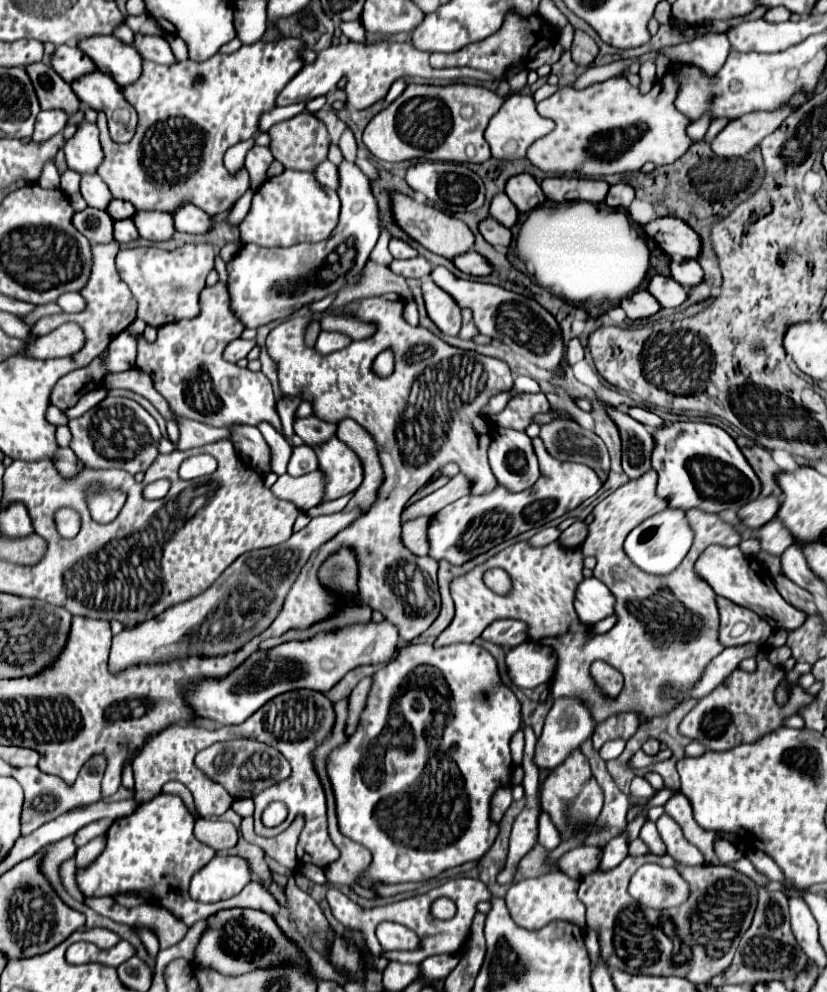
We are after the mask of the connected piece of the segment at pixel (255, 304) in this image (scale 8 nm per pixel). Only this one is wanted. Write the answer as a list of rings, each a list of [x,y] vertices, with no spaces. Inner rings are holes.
[[[342,160],[338,166],[338,196],[342,200],[342,212],[340,212],[340,222],[334,228],[332,236],[324,244],[294,244],[290,248],[260,248],[256,244],[244,244],[236,256],[226,264],[228,270],[228,292],[230,292],[230,310],[234,316],[244,324],[244,328],[260,328],[272,320],[288,318],[296,310],[318,302],[326,298],[328,294],[336,294],[344,284],[348,284],[352,278],[356,278],[372,248],[376,246],[376,240],[380,236],[378,228],[378,210],[376,210],[376,200],[370,192],[370,180],[368,176],[348,160]]]

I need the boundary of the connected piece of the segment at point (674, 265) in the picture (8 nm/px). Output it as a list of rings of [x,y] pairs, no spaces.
[[[670,258],[670,276],[684,288],[690,288],[702,280],[702,268],[694,258]]]

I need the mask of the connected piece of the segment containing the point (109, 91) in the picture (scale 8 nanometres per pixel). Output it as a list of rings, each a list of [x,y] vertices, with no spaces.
[[[94,70],[92,74],[76,78],[70,86],[82,104],[94,110],[104,110],[104,114],[108,116],[110,136],[118,144],[132,140],[136,128],[136,114],[132,106],[122,98],[118,84],[110,76]]]

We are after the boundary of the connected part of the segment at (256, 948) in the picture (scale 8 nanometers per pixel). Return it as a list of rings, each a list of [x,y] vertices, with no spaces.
[[[242,908],[222,910],[210,916],[208,930],[196,950],[196,958],[198,962],[202,962],[202,966],[210,966],[230,976],[246,974],[246,970],[254,970],[254,966],[284,964],[288,960],[294,960],[294,956],[300,956],[298,948],[292,942],[286,942],[286,938],[282,938],[282,932],[278,930],[278,926],[274,926],[274,920],[268,914]]]

